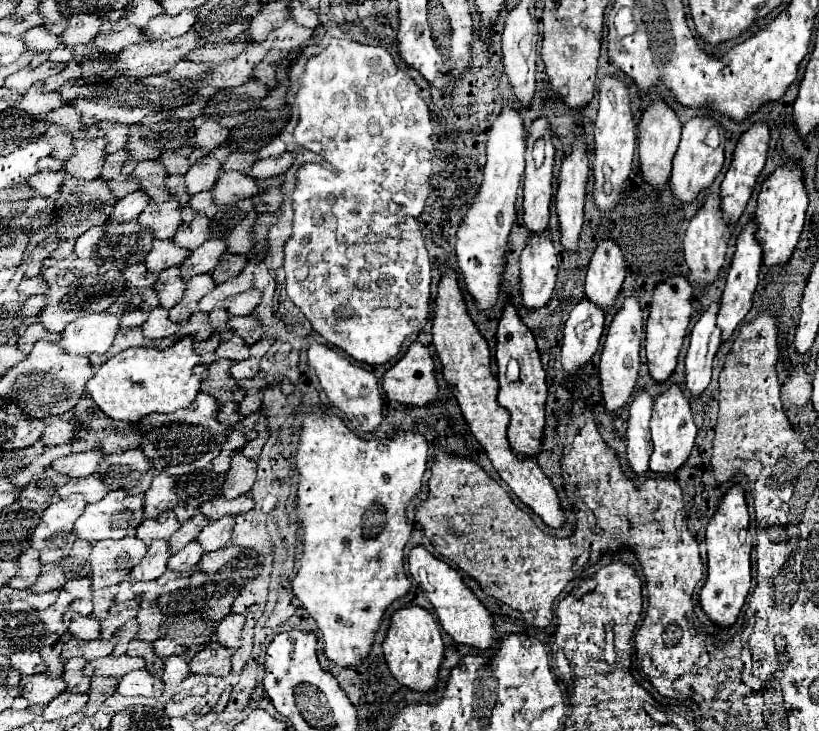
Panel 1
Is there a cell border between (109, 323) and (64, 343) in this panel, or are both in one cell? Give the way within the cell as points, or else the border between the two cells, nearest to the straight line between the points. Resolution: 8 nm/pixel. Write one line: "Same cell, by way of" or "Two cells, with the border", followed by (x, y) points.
Same cell, by way of (86, 341)

